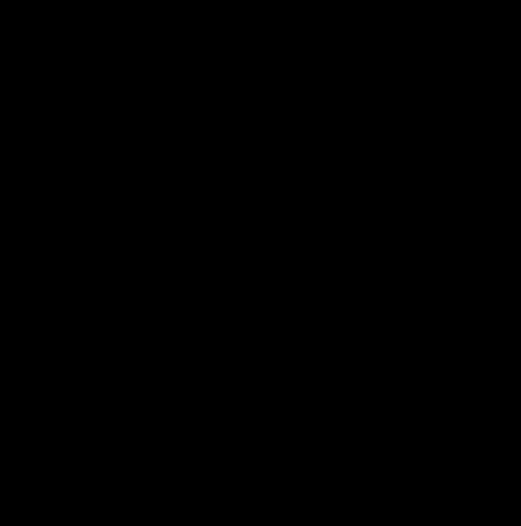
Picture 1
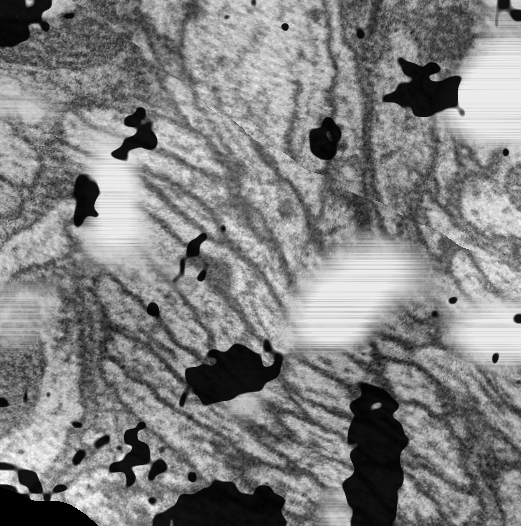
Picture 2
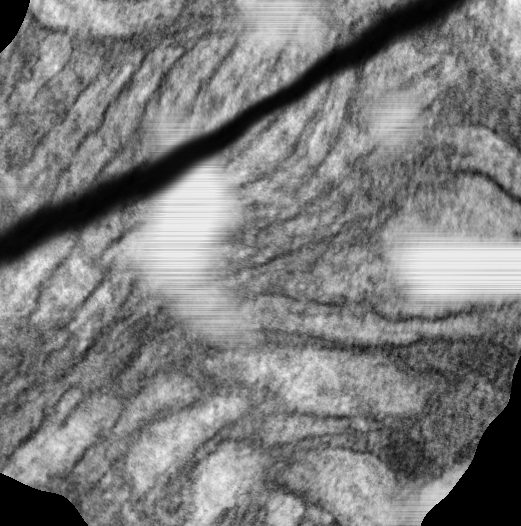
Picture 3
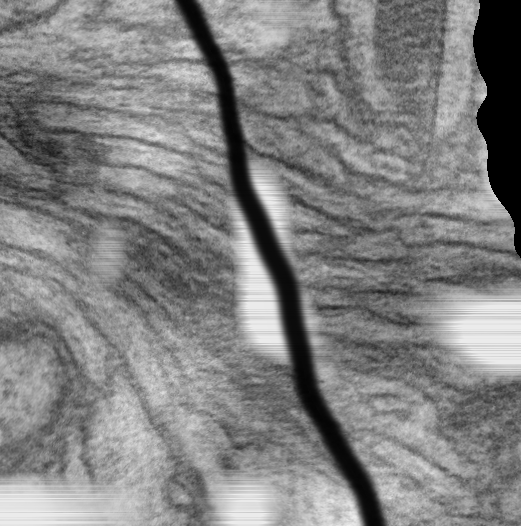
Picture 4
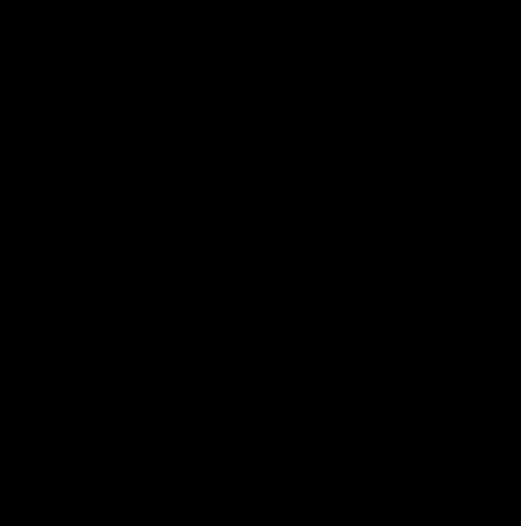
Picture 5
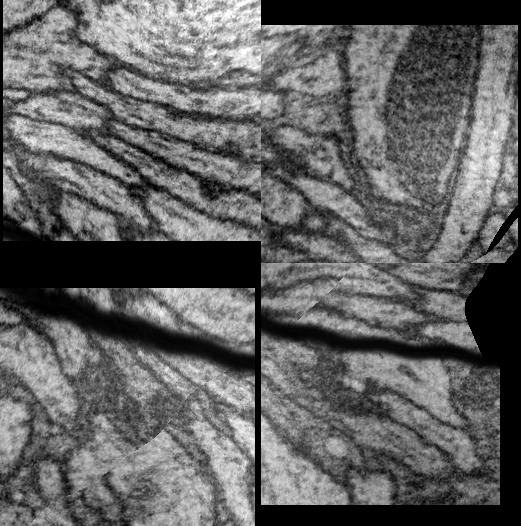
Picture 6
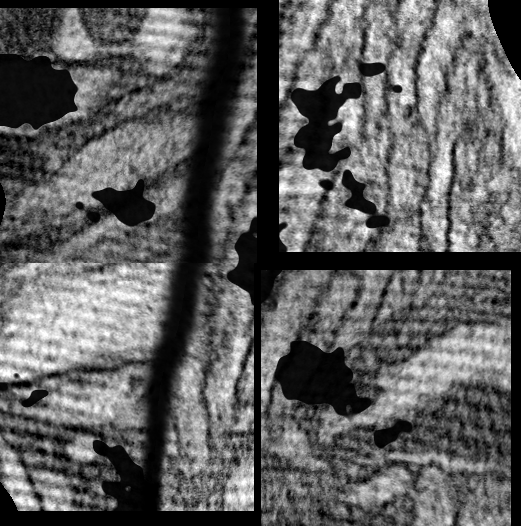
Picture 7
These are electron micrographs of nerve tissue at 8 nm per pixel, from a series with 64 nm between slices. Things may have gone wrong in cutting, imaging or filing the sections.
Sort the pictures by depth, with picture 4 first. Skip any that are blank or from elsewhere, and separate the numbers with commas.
4, 6, 3, 2, 7

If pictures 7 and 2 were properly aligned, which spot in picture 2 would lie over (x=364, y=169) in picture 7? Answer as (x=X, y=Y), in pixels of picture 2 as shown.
(x=278, y=386)

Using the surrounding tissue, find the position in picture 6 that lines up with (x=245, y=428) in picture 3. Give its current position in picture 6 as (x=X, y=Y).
(x=41, y=423)

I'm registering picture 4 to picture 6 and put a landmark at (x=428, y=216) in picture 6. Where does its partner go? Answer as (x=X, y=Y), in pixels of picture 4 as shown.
(x=415, y=132)

